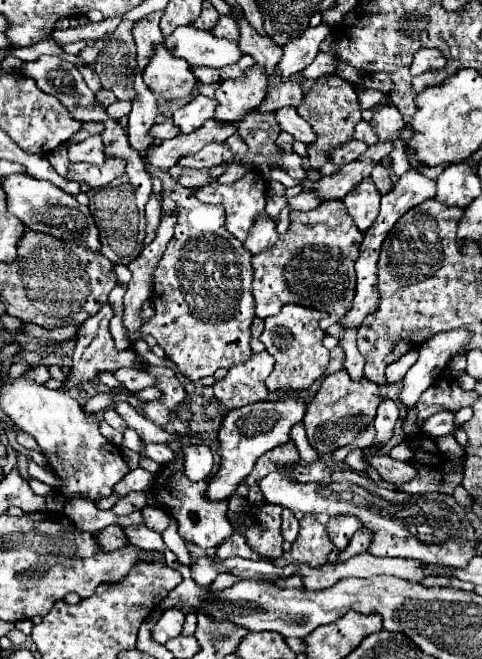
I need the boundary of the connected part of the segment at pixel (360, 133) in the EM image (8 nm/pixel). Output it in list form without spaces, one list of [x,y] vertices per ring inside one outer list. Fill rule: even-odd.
[[[360,121],[354,129],[354,139],[358,141],[364,141],[368,145],[374,145],[378,143],[378,137],[374,137],[374,129],[370,129],[370,123],[368,121]]]

